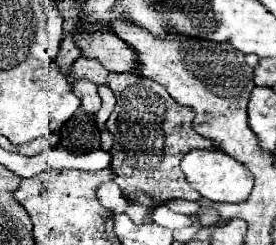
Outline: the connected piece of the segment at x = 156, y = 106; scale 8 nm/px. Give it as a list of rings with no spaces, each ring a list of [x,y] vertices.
[[[85,56],[75,60],[73,68],[69,70],[69,80],[79,78],[93,80],[95,84],[107,84],[117,98],[115,110],[107,120],[107,128],[115,136],[115,146],[111,148],[111,170],[115,170],[123,196],[149,208],[155,208],[157,204],[173,198],[197,200],[199,192],[189,186],[185,174],[179,168],[181,156],[191,150],[213,150],[217,146],[213,140],[207,140],[193,130],[193,108],[183,108],[161,84],[145,76],[115,74],[97,64],[97,60],[85,60]]]

